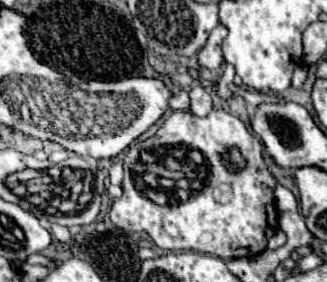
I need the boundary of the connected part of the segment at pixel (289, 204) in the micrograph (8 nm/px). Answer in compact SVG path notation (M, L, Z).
M282 185L276 187L274 201L279 211L296 211L298 209L296 197L292 195L292 191L286 189L286 187L282 187Z

